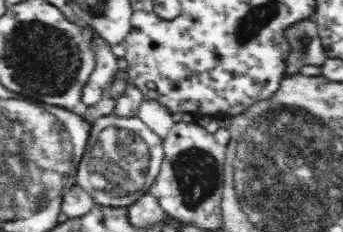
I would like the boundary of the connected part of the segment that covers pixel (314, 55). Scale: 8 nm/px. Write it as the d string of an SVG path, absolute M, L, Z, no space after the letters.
M311 19L290 26L286 30L286 37L290 41L290 54L286 58L288 67L285 76L300 73L300 68L305 65L321 66L327 59L317 33L317 26Z

